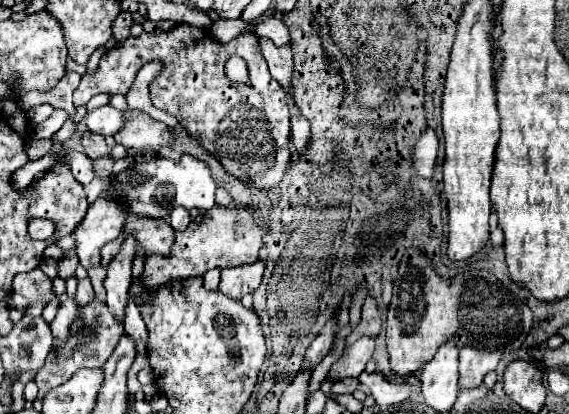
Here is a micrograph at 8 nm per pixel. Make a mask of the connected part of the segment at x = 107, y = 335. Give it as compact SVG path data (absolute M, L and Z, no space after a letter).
M97 296L91 304L79 306L79 312L71 324L71 334L65 340L53 340L53 350L43 364L43 370L37 372L35 382L39 390L53 390L55 386L61 386L79 368L101 368L111 356L111 350L115 350L115 342L119 342L123 332L123 322L119 322L119 318L115 318L111 310L107 310L107 304L101 302Z

